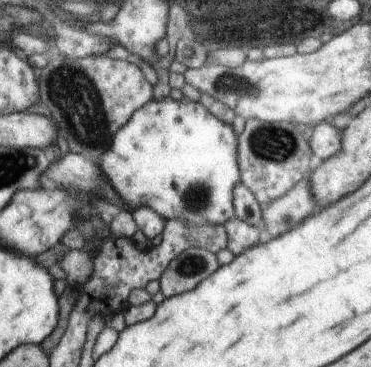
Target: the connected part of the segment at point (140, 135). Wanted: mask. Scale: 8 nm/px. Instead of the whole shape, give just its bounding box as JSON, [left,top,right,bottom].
[97,97,242,226]

